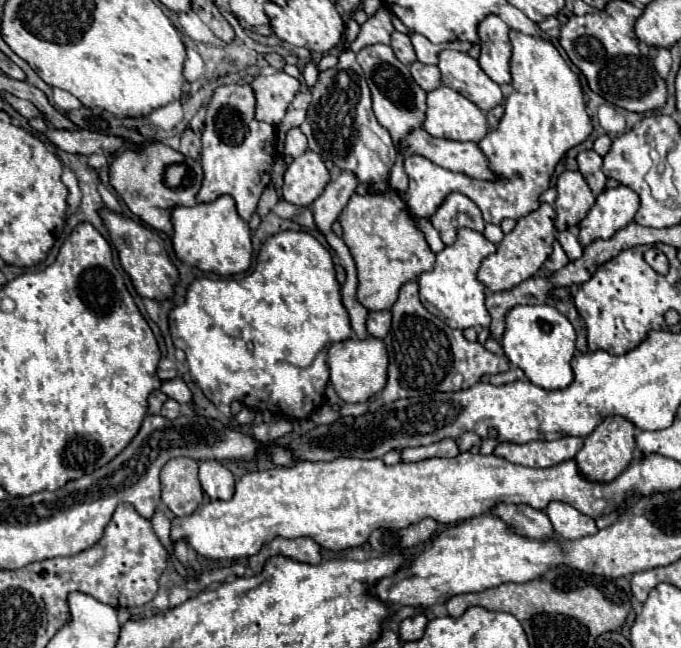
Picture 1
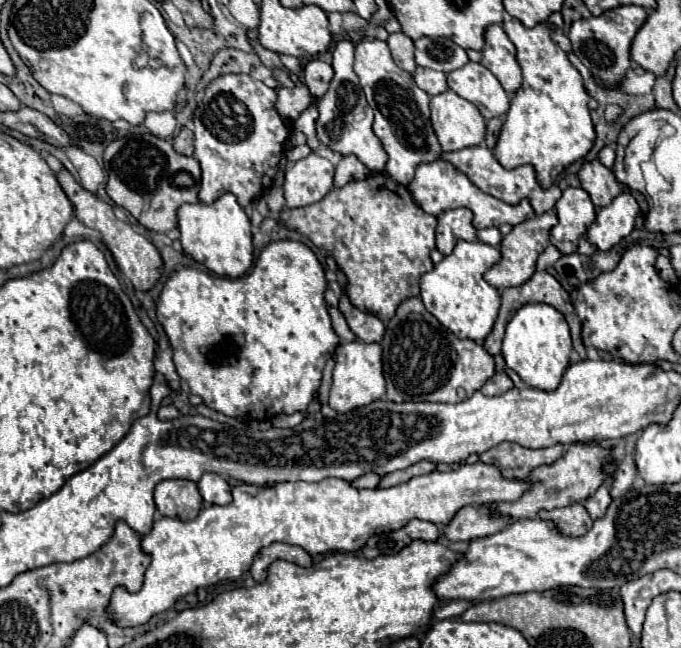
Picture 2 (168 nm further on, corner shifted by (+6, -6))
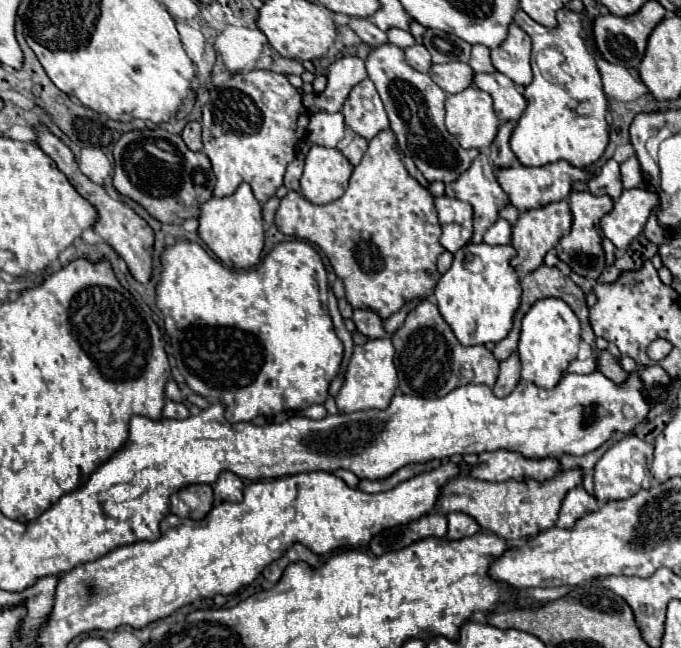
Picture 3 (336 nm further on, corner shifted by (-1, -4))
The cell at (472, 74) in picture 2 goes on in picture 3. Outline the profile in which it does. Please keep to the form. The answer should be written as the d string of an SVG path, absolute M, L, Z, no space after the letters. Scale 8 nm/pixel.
M474 73L472 83L494 99L494 111L500 121L516 121L526 109L526 101L516 85L502 73Z

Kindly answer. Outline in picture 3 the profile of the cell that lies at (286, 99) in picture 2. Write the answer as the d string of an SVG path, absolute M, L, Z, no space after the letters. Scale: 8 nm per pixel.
M342 57L336 63L330 65L328 71L328 85L322 93L302 93L302 105L308 113L326 111L336 113L340 111L340 105L344 103L344 97L348 97L348 89L352 85L366 79L364 61L358 57Z

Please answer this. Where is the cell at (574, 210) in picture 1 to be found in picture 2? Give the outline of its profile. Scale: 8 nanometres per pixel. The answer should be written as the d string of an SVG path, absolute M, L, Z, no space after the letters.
M567 187L561 195L561 199L555 205L559 225L551 229L551 243L563 253L575 253L579 239L589 229L589 223L593 223L597 211L593 201L589 199L589 193L581 187Z

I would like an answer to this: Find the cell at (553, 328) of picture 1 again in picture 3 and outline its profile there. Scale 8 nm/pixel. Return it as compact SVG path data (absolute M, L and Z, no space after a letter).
M540 299L522 319L518 355L522 361L522 379L538 387L552 389L566 371L568 363L576 359L580 345L580 321L562 299Z

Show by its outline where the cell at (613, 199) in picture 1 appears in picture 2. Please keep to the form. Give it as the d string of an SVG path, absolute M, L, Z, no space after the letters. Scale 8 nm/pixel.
M621 193L613 203L597 211L597 219L587 229L587 239L601 251L609 251L635 229L639 203L631 193Z

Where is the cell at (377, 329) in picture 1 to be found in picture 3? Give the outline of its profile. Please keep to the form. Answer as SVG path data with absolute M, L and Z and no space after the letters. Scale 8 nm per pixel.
M354 309L354 315L352 315L352 321L356 323L356 329L364 335L364 337L370 337L370 339L376 339L376 337L384 337L386 331L384 331L384 321L370 309Z

